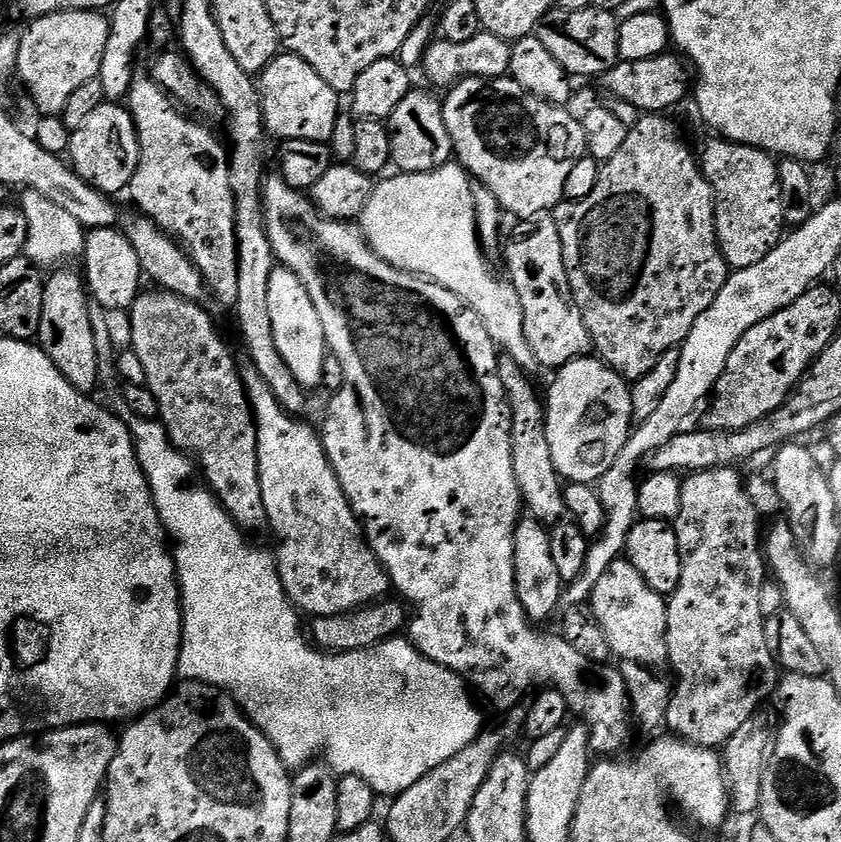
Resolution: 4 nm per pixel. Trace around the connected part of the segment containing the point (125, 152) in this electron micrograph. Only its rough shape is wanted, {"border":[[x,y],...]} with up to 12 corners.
{"border":[[106,102],[73,132],[72,169],[124,192],[140,147],[127,107]]}

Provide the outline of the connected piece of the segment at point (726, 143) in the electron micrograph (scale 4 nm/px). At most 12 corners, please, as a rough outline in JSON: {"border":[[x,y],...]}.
{"border":[[723,138],[698,159],[729,269],[786,235],[773,153]]}

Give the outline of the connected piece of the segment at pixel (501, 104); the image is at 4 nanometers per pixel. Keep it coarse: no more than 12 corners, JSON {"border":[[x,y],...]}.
{"border":[[456,81],[455,159],[509,217],[540,218],[588,156],[567,107]]}

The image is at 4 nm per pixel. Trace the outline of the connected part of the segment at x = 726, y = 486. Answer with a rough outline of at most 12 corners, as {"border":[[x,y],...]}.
{"border":[[735,467],[674,521],[667,727],[719,749],[778,683],[762,517]]}

